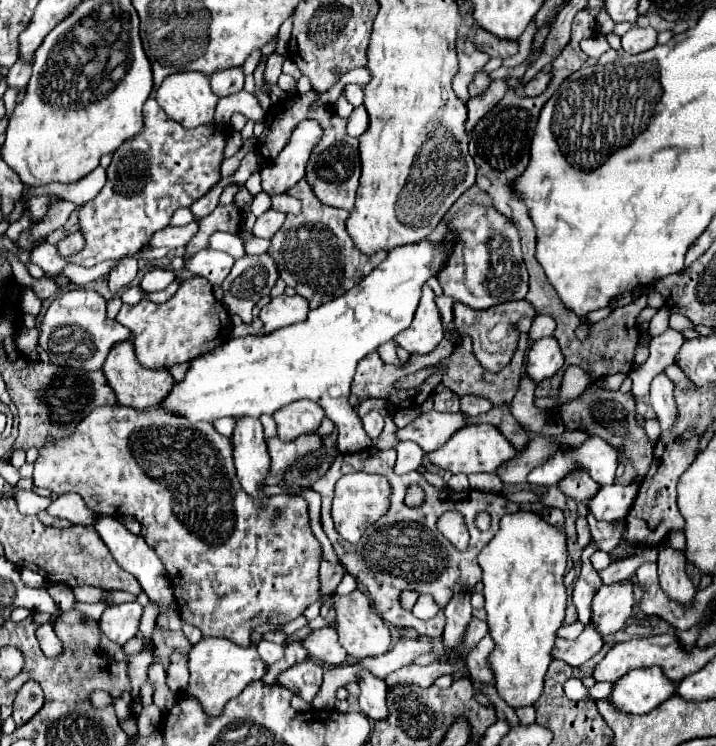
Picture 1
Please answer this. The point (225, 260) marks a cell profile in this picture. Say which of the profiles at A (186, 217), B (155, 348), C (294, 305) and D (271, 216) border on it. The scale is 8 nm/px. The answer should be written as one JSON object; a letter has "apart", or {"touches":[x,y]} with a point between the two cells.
{"A":"apart","B":{"touches":[205,279]},"C":"apart","D":"apart"}

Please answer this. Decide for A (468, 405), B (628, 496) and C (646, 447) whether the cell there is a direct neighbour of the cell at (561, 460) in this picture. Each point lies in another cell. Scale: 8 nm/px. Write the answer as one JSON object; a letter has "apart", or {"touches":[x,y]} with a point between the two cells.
{"A":"apart","B":{"touches":[609,484]},"C":{"touches":[605,441]}}

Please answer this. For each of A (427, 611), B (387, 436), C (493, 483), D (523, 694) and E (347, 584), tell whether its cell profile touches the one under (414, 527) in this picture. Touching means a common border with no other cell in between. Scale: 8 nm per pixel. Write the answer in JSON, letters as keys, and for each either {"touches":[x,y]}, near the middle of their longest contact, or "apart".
{"A":{"touches":[430,617]},"B":{"touches":[383,448]},"C":{"touches":[483,490]},"D":{"touches":[489,541]},"E":{"touches":[352,575]}}

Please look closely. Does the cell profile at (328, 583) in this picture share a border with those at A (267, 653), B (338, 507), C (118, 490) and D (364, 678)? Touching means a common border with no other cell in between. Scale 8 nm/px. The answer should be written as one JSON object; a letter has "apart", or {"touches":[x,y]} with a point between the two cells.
{"A":"apart","B":"apart","C":{"touches":[319,579]},"D":"apart"}

